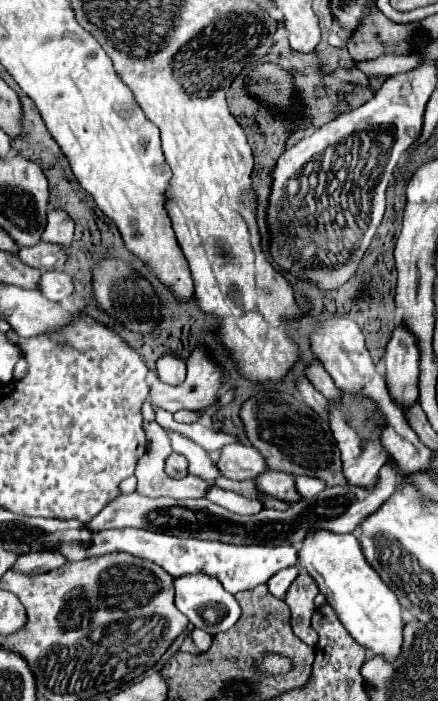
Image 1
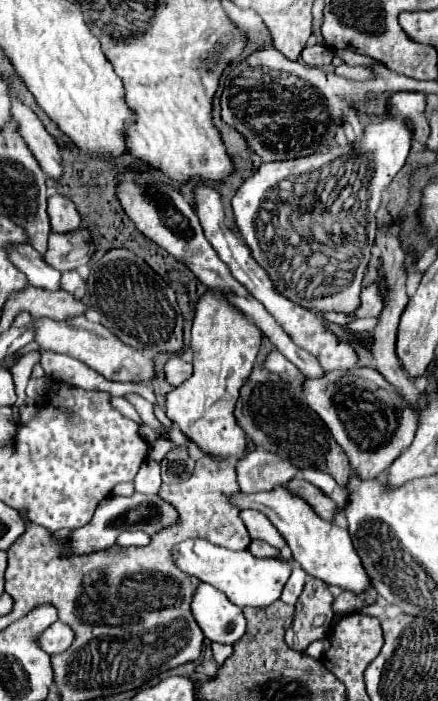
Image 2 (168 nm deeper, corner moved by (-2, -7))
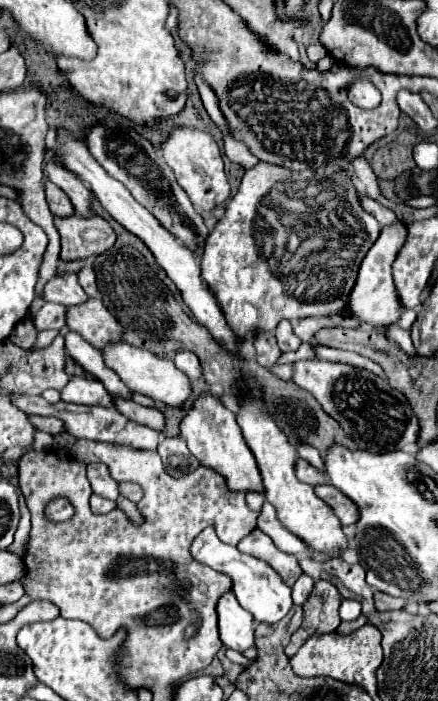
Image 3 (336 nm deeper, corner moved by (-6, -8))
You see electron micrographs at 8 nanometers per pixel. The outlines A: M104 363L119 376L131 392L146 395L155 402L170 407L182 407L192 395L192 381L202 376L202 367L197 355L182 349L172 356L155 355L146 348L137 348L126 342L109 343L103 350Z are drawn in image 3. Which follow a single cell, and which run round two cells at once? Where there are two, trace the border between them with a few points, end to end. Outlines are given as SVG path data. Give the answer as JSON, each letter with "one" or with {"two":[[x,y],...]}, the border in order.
{"A":{"two":[[172,355],[174,364],[192,380]]}}

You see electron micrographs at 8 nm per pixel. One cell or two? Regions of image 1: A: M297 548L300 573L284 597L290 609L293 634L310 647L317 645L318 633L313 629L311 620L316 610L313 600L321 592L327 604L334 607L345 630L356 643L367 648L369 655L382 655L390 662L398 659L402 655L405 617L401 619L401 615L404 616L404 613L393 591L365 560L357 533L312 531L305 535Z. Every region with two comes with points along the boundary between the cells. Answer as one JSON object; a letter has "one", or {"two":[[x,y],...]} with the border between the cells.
{"A":{"two":[[300,570],[304,570],[316,582],[319,591]]}}

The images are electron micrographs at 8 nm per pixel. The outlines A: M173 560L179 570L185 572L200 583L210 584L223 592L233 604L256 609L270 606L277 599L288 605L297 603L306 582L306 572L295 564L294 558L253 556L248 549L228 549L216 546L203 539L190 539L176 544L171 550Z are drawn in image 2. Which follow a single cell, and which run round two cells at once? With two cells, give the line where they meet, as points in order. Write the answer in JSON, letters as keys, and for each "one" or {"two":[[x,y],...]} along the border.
{"A":{"two":[[295,564],[281,590],[280,598]]}}

